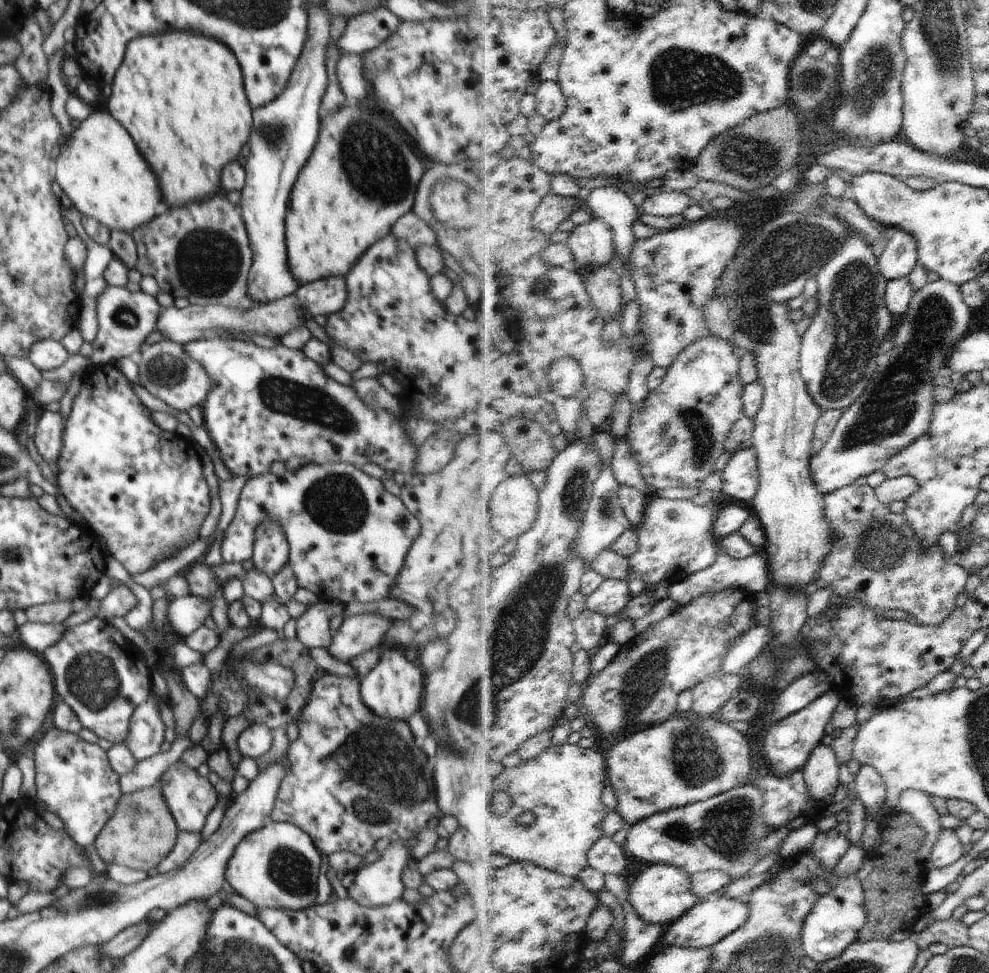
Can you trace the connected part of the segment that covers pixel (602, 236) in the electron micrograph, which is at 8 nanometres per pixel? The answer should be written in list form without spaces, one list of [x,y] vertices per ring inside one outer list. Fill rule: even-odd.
[[[595,217],[590,224],[579,226],[567,242],[575,252],[572,265],[584,278],[584,282],[588,282],[588,276],[594,270],[602,266],[611,266],[612,258],[618,253],[612,226],[598,217]]]

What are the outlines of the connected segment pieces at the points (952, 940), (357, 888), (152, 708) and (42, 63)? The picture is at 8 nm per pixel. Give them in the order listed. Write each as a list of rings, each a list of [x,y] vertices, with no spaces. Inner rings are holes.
[[[960,919],[934,920],[917,938],[922,949],[936,943],[946,945],[948,949],[964,947],[969,943],[968,928]]]
[[[408,840],[391,841],[388,848],[381,853],[381,857],[372,864],[363,866],[355,873],[354,881],[347,888],[348,896],[362,906],[374,908],[380,905],[392,904],[404,893],[404,882],[402,882],[402,872],[408,866],[412,858],[410,849],[406,844]]]
[[[152,692],[148,700],[137,706],[132,713],[124,743],[136,760],[150,758],[161,752],[160,746],[164,742],[166,728],[160,718],[158,696]]]
[[[34,16],[27,19],[18,34],[22,54],[16,60],[16,70],[26,85],[34,86],[47,82],[47,56],[42,49],[45,36]]]

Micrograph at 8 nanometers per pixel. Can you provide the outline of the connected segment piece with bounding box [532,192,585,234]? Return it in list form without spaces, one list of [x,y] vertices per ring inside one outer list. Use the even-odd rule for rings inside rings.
[[[552,192],[541,202],[540,208],[532,216],[532,221],[535,227],[544,233],[554,234],[562,223],[571,219],[582,206],[585,206],[585,202],[577,197],[568,198]]]

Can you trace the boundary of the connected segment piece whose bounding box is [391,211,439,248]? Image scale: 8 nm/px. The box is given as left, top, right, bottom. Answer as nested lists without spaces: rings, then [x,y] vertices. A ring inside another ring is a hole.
[[[410,211],[398,219],[392,226],[391,234],[409,242],[412,247],[432,246],[439,241],[434,235],[433,229],[424,222],[417,214]]]

